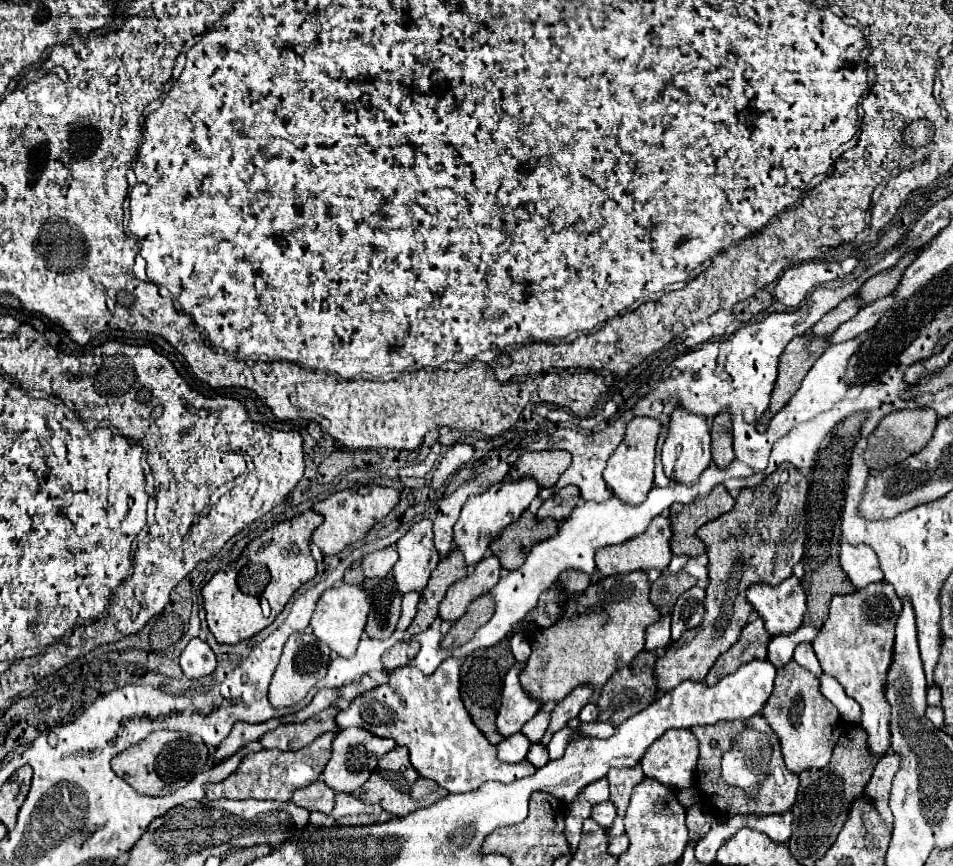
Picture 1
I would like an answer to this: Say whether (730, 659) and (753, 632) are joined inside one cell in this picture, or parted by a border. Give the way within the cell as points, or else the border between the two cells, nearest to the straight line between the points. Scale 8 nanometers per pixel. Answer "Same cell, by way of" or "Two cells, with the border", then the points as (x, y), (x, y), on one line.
Same cell, by way of (740, 646)

